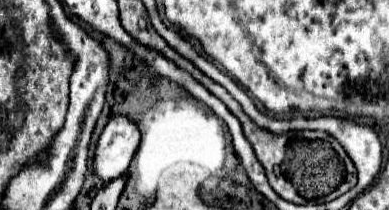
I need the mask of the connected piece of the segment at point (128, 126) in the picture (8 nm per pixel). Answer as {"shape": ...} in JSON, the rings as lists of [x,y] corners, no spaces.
{"shape":[[[113,116],[95,150],[95,174],[109,182],[129,168],[129,162],[139,146],[139,126],[129,116]]]}

